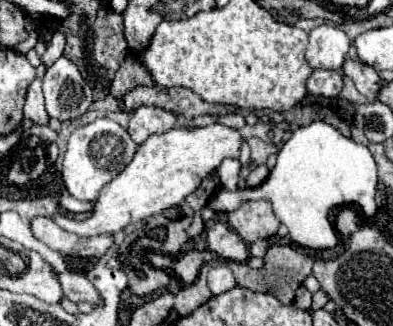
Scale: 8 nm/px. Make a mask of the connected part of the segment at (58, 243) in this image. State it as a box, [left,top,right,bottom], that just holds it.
[32,216,114,258]

